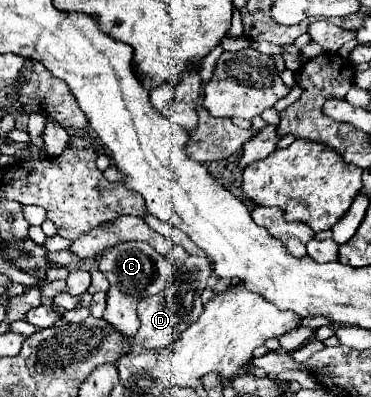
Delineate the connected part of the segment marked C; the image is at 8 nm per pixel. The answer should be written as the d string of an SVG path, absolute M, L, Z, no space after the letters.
M130 241L130 243L120 243L118 247L106 251L100 257L100 261L98 261L98 269L110 281L104 319L110 321L110 325L114 325L126 337L134 337L136 329L138 329L136 307L138 307L138 301L140 301L142 293L144 293L144 297L160 293L170 283L170 277L174 277L172 265L166 261L164 255L160 255L148 243L144 243L144 241Z

